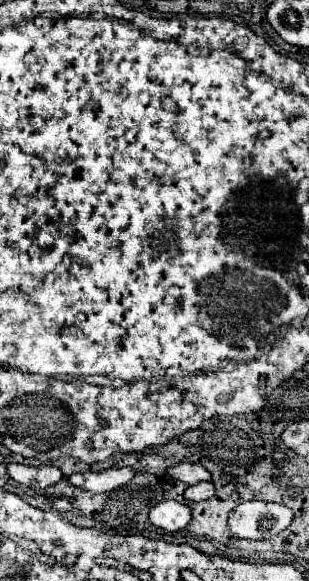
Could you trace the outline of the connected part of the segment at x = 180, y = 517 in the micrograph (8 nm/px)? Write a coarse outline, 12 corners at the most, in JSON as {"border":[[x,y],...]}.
{"border":[[161,501],[149,521],[165,531],[181,531],[191,509],[179,501]]}

